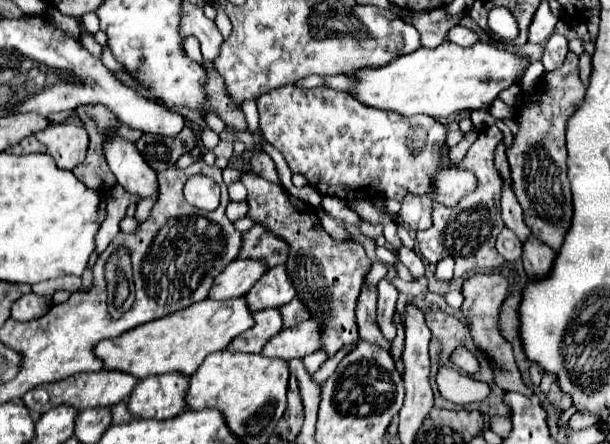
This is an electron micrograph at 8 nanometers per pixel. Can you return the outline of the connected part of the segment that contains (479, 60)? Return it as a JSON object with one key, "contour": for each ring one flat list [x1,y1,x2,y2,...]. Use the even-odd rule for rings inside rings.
{"contour":[[445,41,435,49,419,47,379,69,359,69,351,73,355,79,351,97,367,107,395,111,407,117,425,113,441,119,451,117,457,111,489,107,503,89,511,87,517,77,525,73,527,67,527,59,483,41,477,41,471,47,459,47]]}

